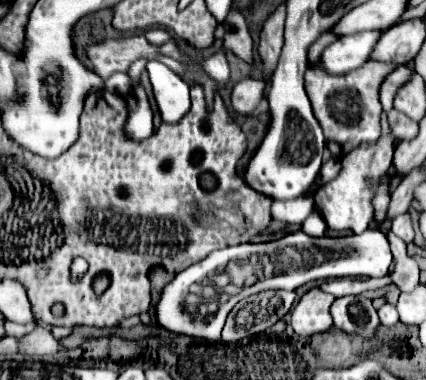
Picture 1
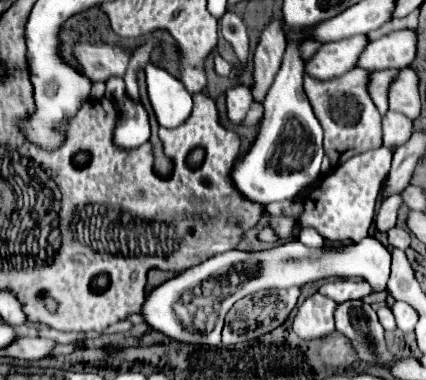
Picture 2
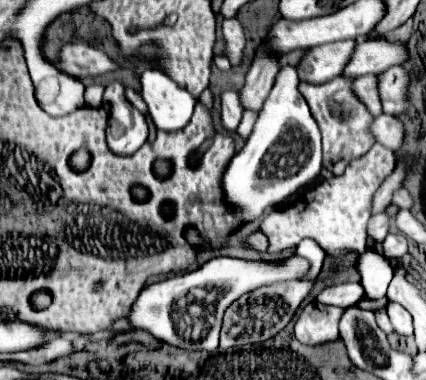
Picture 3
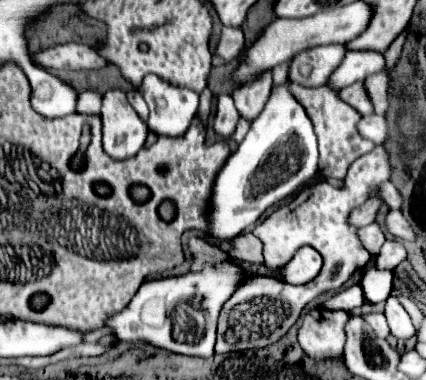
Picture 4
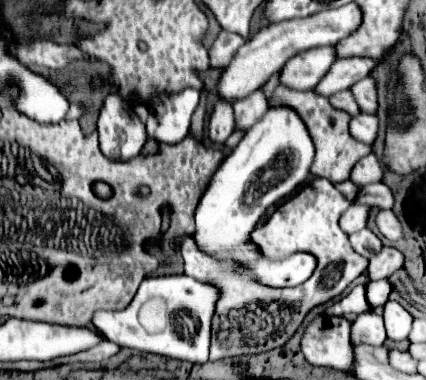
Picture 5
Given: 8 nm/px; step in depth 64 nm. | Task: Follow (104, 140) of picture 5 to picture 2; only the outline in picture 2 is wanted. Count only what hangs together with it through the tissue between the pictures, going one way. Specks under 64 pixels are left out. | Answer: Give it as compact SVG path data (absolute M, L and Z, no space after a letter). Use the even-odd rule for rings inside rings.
M112 76L106 82L106 98L114 100L116 108L120 110L120 120L116 122L116 134L112 136L114 144L124 150L132 150L148 142L150 138L148 114L140 102L132 102L126 96L122 78Z

